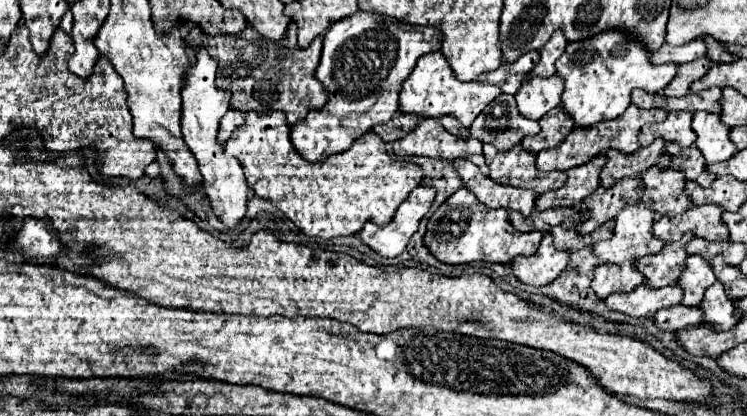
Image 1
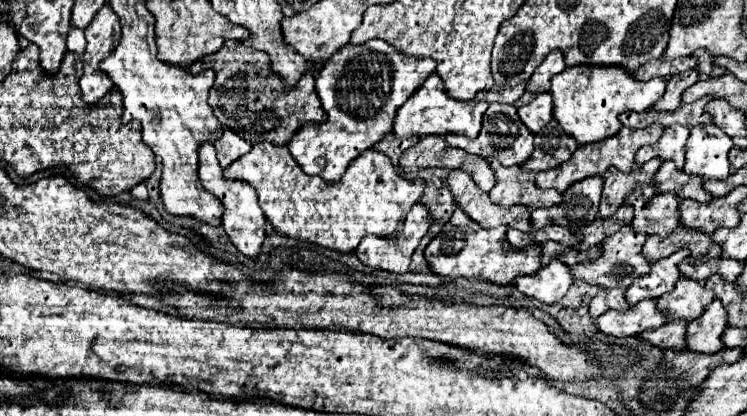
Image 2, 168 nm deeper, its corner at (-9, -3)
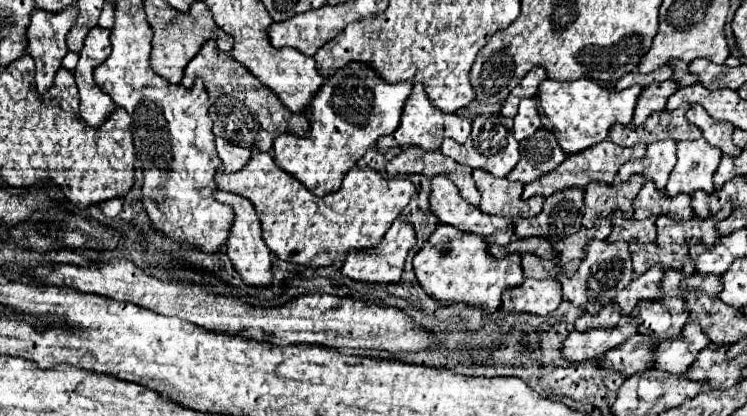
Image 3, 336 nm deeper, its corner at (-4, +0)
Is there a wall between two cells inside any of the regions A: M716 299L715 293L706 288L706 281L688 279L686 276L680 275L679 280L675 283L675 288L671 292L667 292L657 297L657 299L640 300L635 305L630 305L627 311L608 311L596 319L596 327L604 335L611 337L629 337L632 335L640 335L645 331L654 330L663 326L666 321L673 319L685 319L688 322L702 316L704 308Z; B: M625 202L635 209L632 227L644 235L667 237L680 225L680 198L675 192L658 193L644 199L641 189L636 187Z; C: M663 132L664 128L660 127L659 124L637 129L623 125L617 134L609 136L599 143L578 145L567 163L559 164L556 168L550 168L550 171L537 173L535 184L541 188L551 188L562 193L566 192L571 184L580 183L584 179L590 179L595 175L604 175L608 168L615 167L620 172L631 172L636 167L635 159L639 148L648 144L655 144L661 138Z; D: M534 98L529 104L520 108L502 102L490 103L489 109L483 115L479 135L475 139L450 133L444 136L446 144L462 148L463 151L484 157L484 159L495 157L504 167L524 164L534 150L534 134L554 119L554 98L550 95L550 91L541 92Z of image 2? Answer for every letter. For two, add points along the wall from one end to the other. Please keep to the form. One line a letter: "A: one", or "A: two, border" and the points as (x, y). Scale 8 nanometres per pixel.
A: two, border (656, 299), (655, 305), (667, 313), (668, 320)
B: one
C: one
D: two, border (518, 108), (518, 118), (533, 134)

